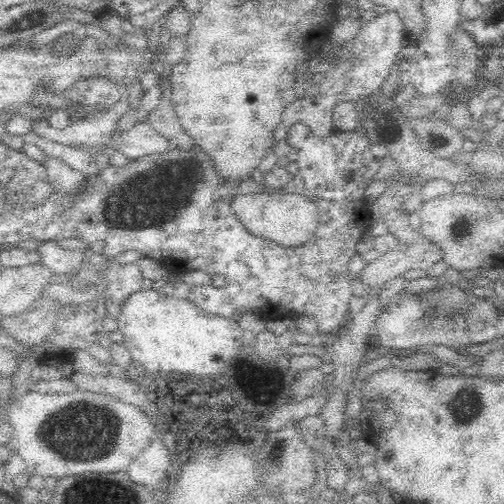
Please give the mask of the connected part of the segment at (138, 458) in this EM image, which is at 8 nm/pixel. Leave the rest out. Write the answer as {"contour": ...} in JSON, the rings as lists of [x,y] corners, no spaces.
{"contour":[[[156,440],[146,450],[129,459],[126,474],[136,484],[164,484],[168,479],[164,476],[170,476],[168,466],[168,450],[162,448],[162,444]]]}

